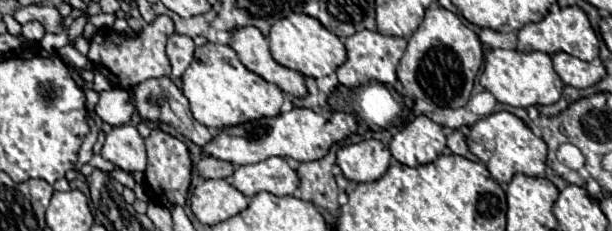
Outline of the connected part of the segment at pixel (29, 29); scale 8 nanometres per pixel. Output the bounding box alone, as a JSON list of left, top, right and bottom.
[23,20,45,42]

